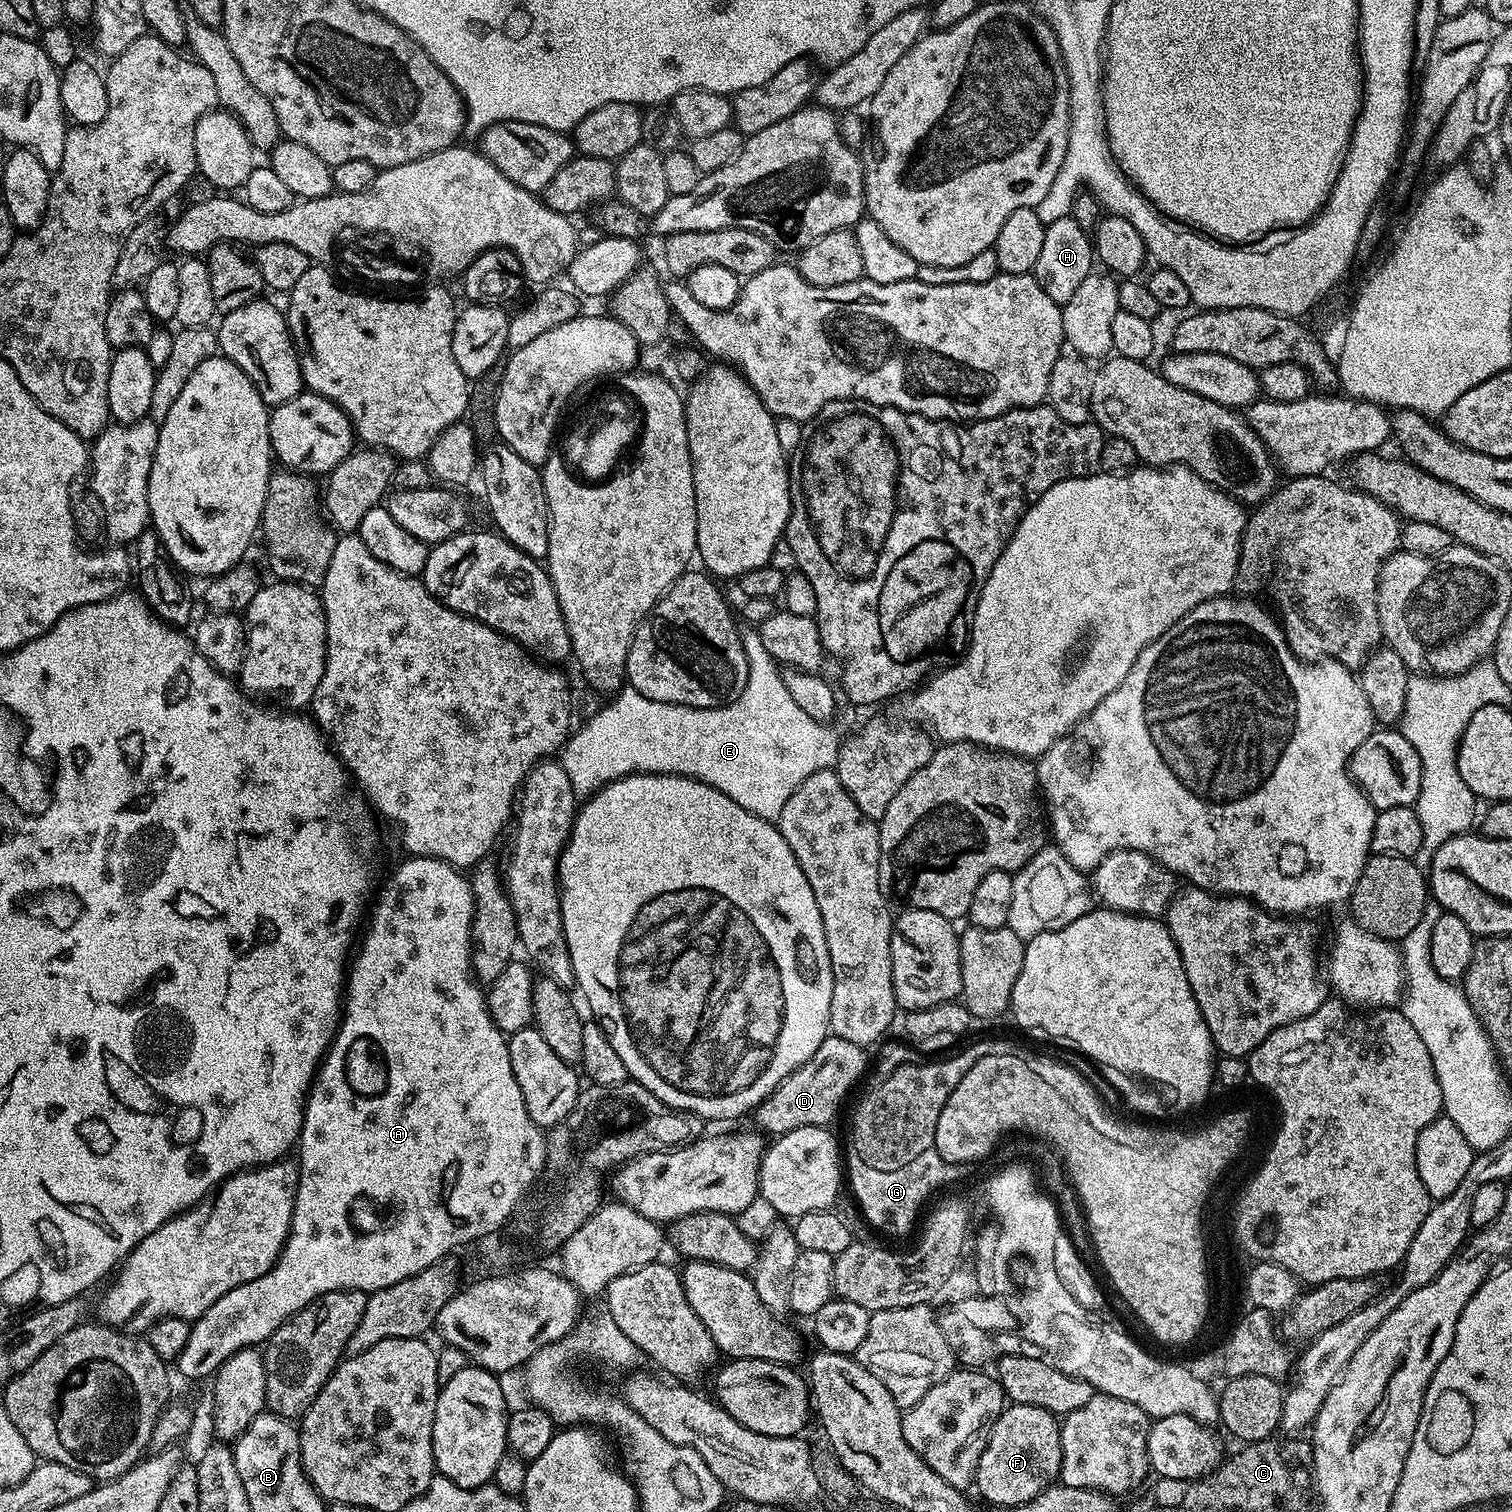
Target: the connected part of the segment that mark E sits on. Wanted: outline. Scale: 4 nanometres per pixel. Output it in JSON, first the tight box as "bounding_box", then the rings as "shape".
{"bounding_box":[558,622,838,822],"shape":[[[744,622],[739,625],[739,630],[744,653],[748,655],[748,677],[742,694],[738,694],[738,698],[734,702],[730,702],[724,708],[683,708],[677,704],[654,702],[650,698],[638,694],[638,690],[634,690],[631,686],[624,686],[609,699],[613,700],[605,708],[598,709],[580,729],[577,727],[569,735],[568,739],[564,741],[564,747],[558,753],[558,763],[566,770],[566,774],[570,778],[570,786],[576,791],[577,797],[587,798],[612,780],[620,780],[623,776],[635,776],[637,774],[690,776],[693,780],[700,780],[703,784],[714,786],[714,790],[718,790],[722,794],[726,794],[726,798],[738,802],[738,806],[742,806],[742,810],[746,810],[763,820],[776,822],[779,821],[782,814],[782,806],[786,806],[786,802],[790,802],[790,794],[794,794],[794,790],[798,790],[798,786],[802,786],[802,782],[806,782],[806,778],[810,778],[810,774],[814,774],[820,768],[832,768],[835,765],[838,751],[835,734],[821,721],[810,718],[810,714],[806,714],[806,710],[802,710],[798,707],[798,702],[794,702],[790,690],[786,690],[784,679],[776,661],[766,650],[766,646],[762,646],[759,627]]]}

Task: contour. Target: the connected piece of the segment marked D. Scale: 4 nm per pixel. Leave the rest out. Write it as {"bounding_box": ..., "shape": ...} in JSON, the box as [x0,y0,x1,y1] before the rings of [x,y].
{"bounding_box":[754,1035,870,1137],"shape":[[[828,1035],[814,1050],[814,1054],[794,1074],[786,1077],[774,1091],[754,1109],[755,1127],[769,1137],[784,1136],[790,1130],[802,1126],[831,1125],[831,1120],[840,1112],[840,1103],[848,1096],[848,1091],[860,1080],[864,1067],[869,1067],[870,1056],[861,1045],[846,1042],[846,1038]]]}

